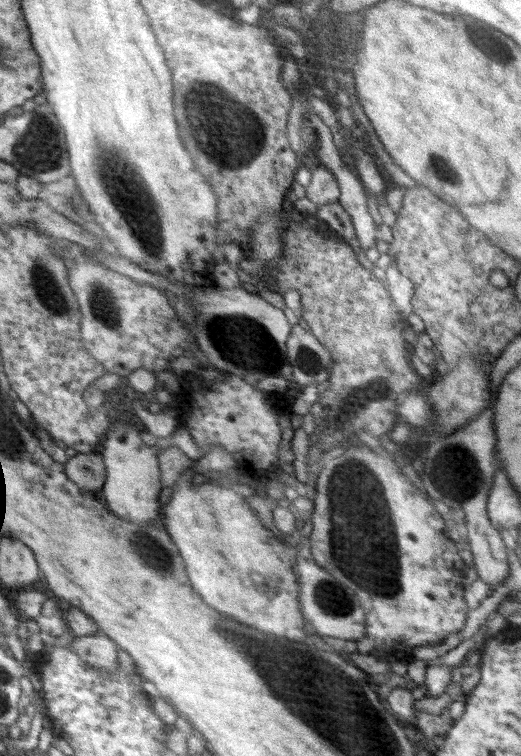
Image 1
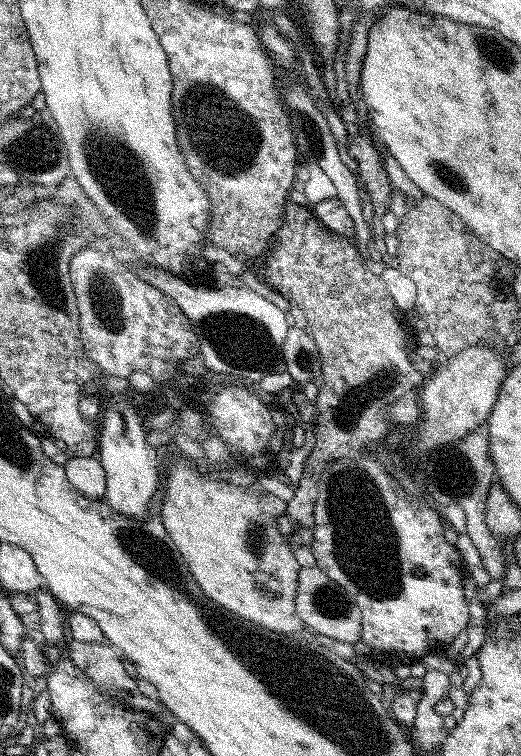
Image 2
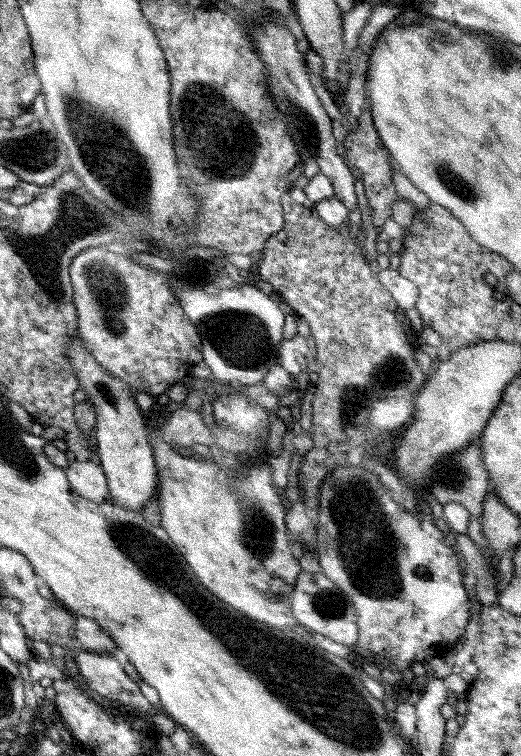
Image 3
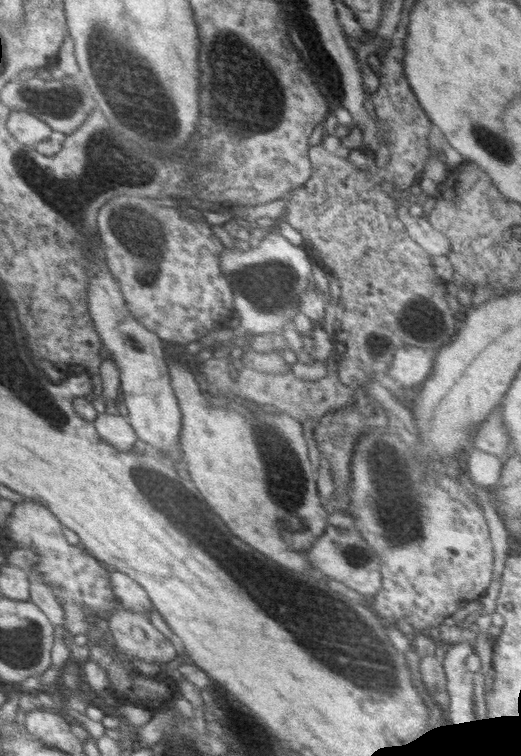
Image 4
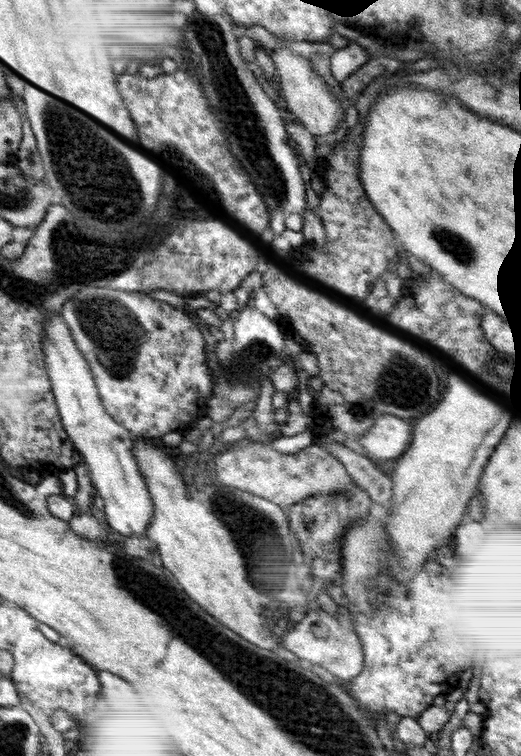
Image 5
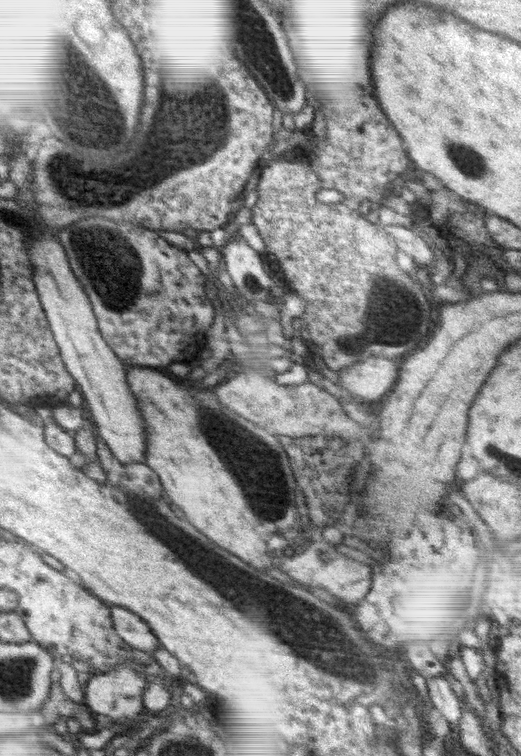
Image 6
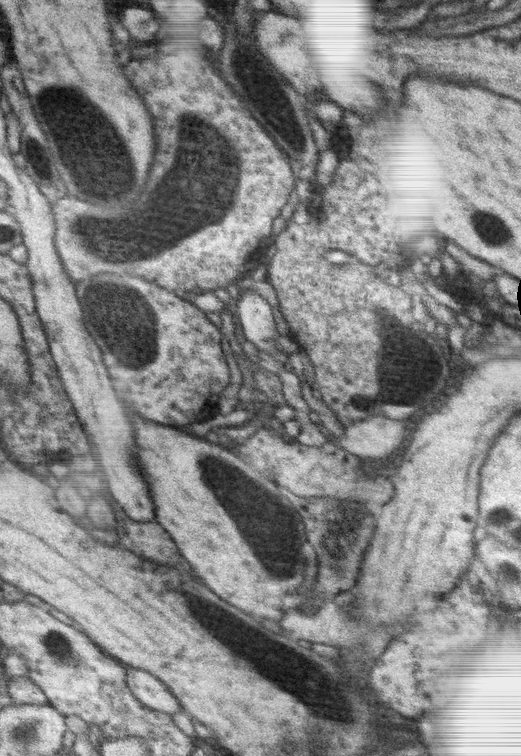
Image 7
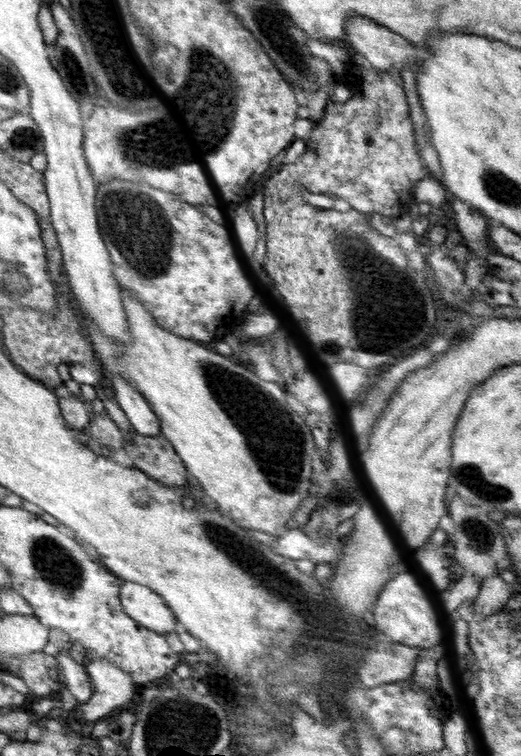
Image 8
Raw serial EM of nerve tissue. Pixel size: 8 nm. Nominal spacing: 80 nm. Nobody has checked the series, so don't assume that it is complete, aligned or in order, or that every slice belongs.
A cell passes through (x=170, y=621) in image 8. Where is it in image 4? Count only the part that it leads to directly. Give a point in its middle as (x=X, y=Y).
(x=133, y=597)

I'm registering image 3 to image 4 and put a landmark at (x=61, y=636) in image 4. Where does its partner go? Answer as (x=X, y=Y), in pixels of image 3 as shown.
(x=35, y=687)

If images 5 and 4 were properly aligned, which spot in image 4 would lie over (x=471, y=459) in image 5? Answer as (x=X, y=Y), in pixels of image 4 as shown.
(x=487, y=394)

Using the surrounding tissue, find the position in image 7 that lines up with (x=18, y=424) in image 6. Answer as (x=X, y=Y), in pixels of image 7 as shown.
(x=32, y=483)

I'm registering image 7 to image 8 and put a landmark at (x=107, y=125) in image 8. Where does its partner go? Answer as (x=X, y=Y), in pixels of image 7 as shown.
(x=79, y=217)

